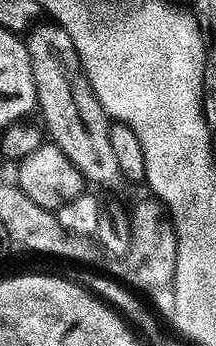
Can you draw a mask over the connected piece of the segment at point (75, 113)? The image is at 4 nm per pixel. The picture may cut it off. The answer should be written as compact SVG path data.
M36 22L25 35L29 61L33 65L33 85L35 86L37 111L43 114L43 119L41 118L42 126L45 128L50 142L58 145L61 153L65 153L65 157L69 157L69 161L73 161L73 165L82 173L88 184L103 183L106 179L118 180L120 173L117 157L113 154L113 145L109 145L111 123L101 105L101 101L97 101L97 97L89 85L87 74L81 65L81 57L75 48L76 36L74 34L70 35L65 28L58 27L55 24L58 22L47 22L51 23Z

